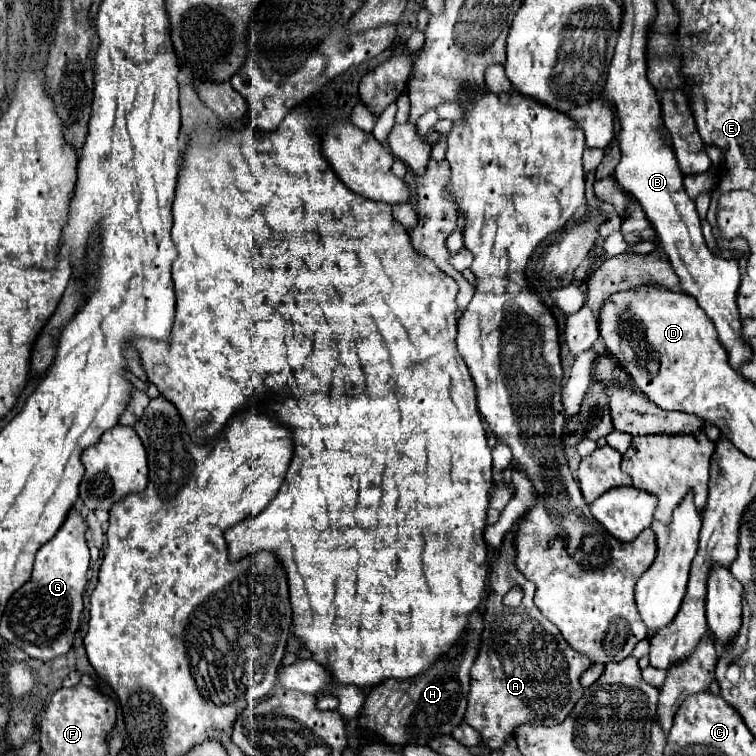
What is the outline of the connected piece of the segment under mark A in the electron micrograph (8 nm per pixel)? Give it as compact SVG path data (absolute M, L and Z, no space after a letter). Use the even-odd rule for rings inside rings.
M495 552L491 574L491 592L485 600L485 628L477 660L471 668L471 690L465 710L465 722L479 730L489 748L503 748L505 736L513 734L523 722L533 724L559 724L563 722L577 700L583 696L579 676L591 666L587 656L573 650L559 628L553 626L535 606L535 584L525 580L513 564L513 552ZM513 586L521 586L525 598L521 606L505 606L503 594Z

